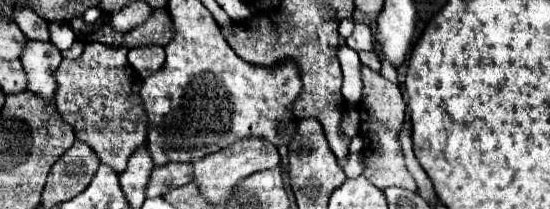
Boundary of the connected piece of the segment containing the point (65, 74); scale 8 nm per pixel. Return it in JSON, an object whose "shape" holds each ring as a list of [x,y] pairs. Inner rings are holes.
{"shape":[[[86,43],[84,53],[70,61],[62,59],[56,77],[56,107],[66,123],[74,127],[80,141],[88,143],[98,159],[122,173],[134,151],[146,141],[146,113],[140,105],[140,75],[126,59],[128,47]]]}

